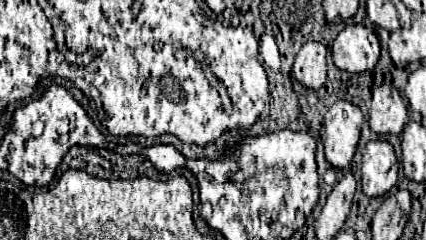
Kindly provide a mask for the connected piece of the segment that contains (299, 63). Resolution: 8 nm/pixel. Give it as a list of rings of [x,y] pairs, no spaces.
[[[307,41],[293,63],[295,79],[307,89],[319,89],[327,81],[327,49],[321,43]]]

